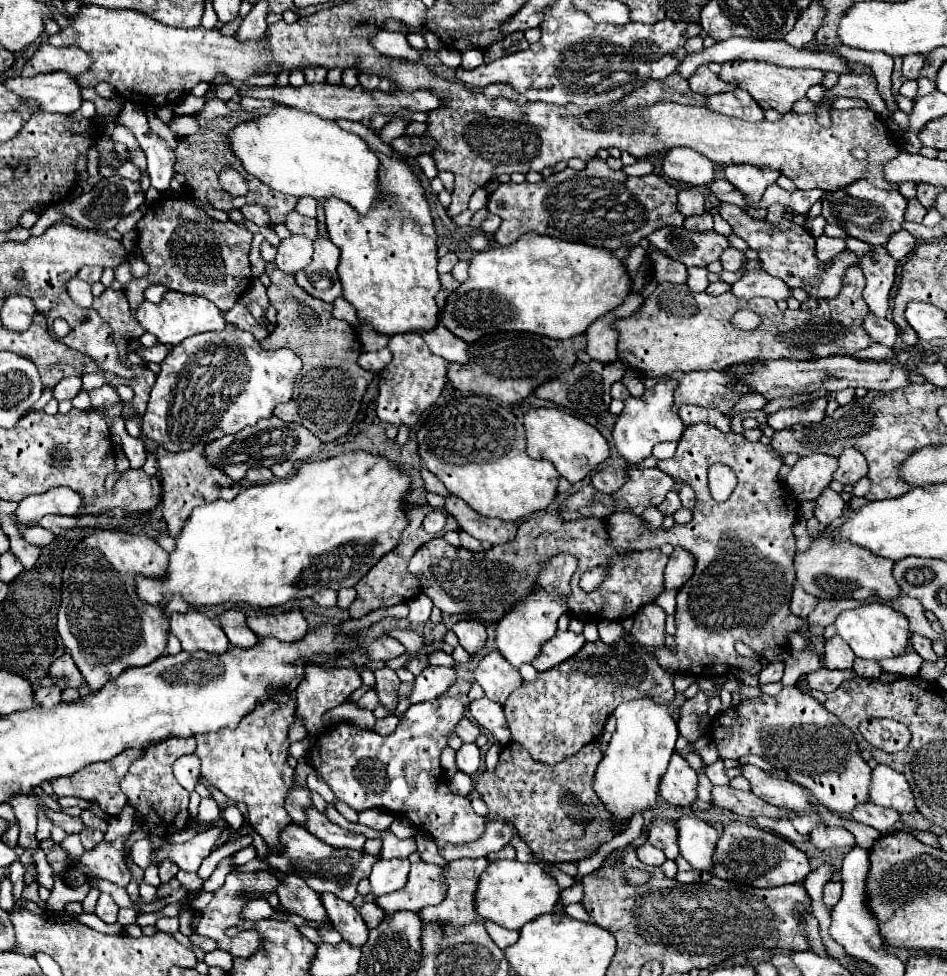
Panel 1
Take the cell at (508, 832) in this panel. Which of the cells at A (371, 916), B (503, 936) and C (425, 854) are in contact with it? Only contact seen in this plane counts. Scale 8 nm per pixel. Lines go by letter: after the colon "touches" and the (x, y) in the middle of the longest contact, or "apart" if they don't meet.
A: apart
B: apart
C: touches (442, 856)

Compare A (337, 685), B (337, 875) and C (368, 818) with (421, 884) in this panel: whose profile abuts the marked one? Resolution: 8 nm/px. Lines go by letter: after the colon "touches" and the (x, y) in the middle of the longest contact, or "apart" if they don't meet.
A: apart
B: apart
C: apart

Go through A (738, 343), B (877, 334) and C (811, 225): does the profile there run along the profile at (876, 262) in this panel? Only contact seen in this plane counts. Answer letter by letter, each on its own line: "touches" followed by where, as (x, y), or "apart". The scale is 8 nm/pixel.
A: touches (863, 287)
B: touches (877, 316)
C: apart

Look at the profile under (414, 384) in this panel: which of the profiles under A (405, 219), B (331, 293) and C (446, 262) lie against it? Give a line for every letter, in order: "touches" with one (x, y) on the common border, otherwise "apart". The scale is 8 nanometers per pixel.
A: touches (405, 332)
B: apart
C: apart

